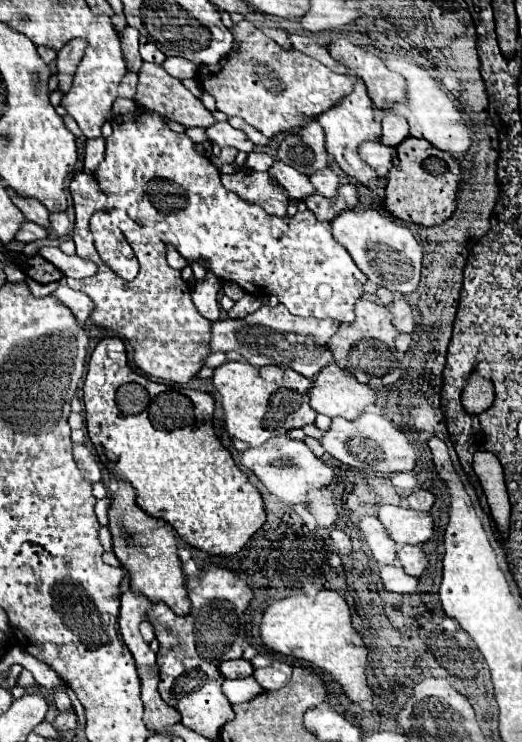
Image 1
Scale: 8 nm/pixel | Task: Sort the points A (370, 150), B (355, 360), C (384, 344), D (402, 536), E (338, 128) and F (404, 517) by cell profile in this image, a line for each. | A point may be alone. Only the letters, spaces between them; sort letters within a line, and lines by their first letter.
A
B C
D F
E

